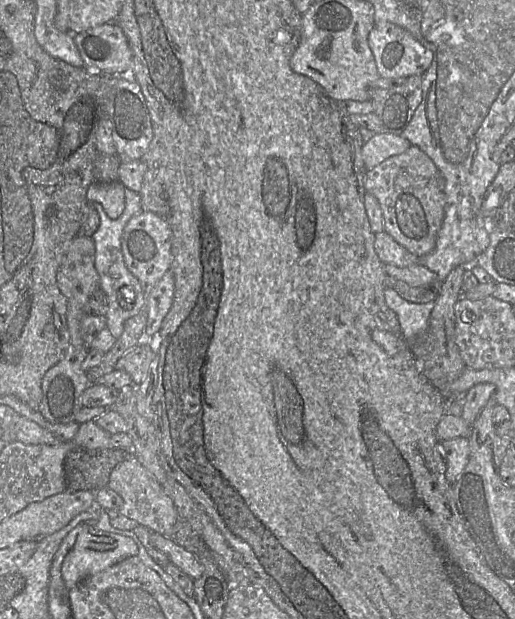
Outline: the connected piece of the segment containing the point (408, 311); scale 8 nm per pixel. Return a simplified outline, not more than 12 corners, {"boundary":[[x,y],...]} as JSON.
{"boundary":[[384,290],[409,344],[427,332],[435,301],[412,303]]}

